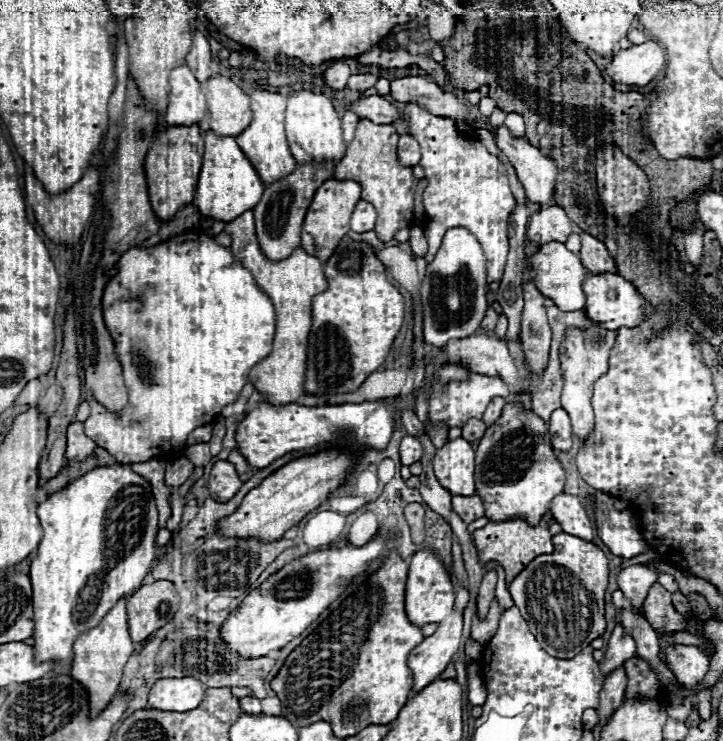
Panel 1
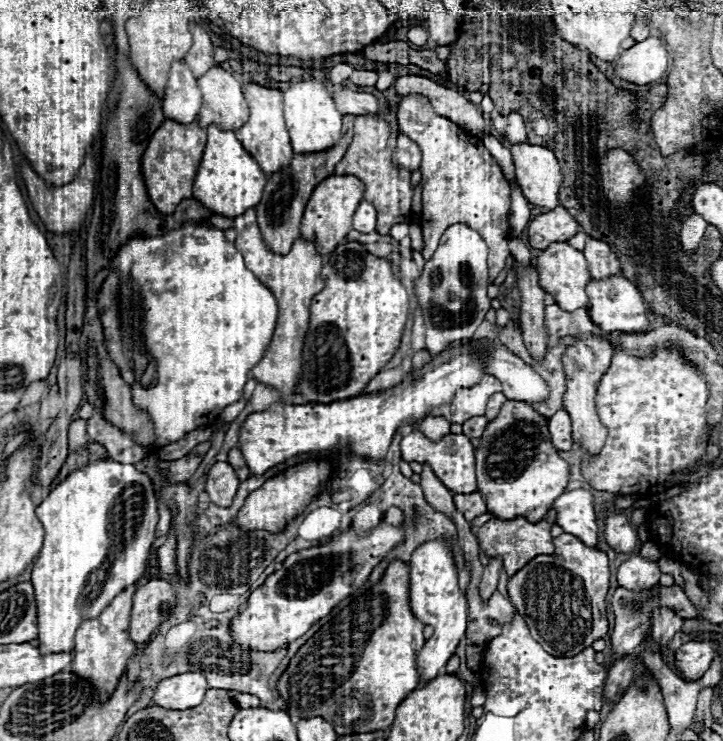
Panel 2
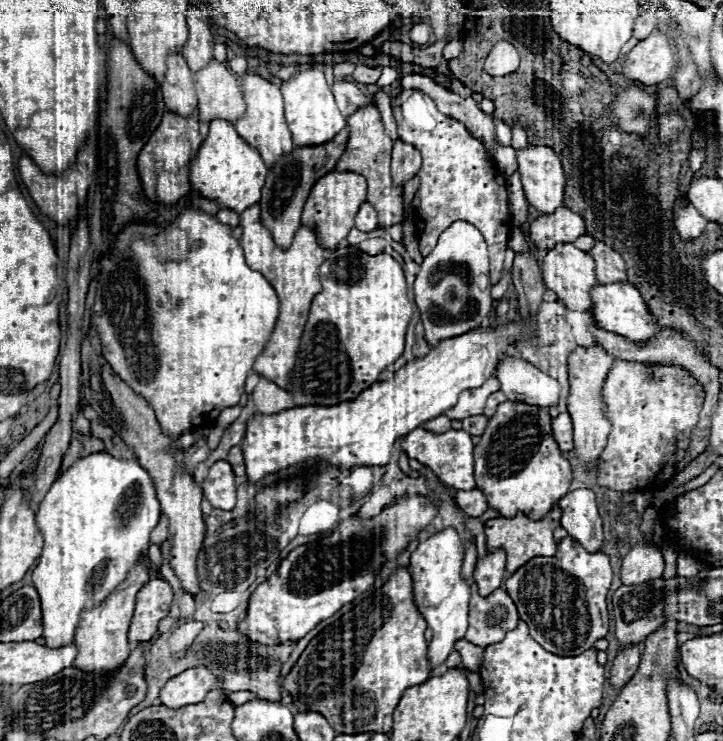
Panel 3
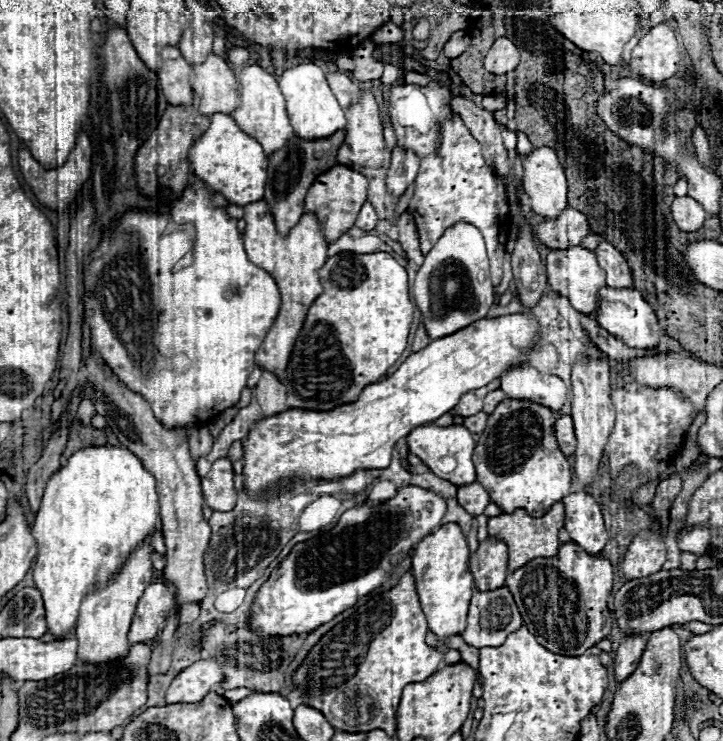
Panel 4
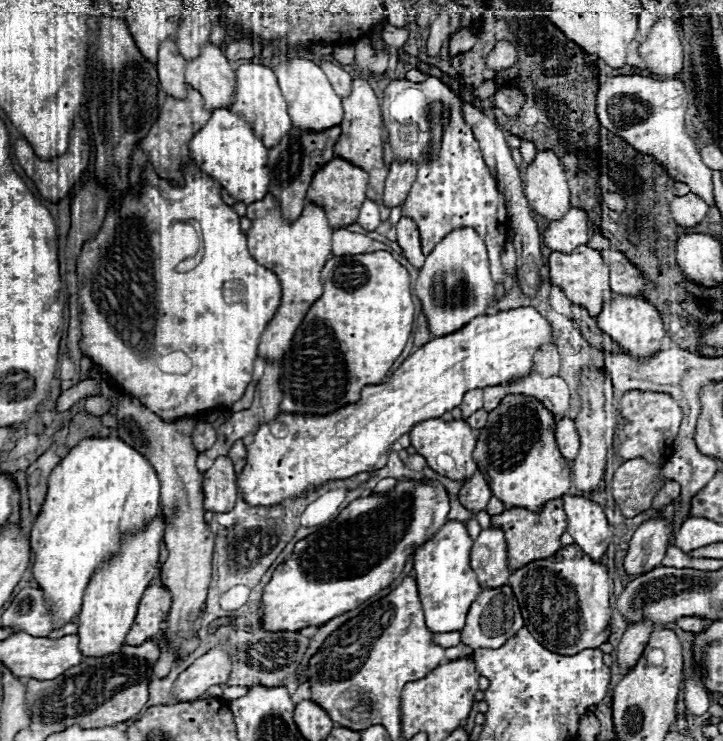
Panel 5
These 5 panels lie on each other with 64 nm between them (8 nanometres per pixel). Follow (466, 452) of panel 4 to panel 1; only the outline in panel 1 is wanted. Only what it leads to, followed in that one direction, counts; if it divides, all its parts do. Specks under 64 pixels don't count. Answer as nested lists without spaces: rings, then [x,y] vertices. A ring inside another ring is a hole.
[[[402,440],[400,444],[400,458],[404,466],[410,466],[412,462],[418,462],[422,458],[422,444],[420,440]],[[450,440],[442,448],[438,448],[434,456],[434,464],[438,464],[438,482],[450,492],[458,496],[472,496],[474,488],[474,448],[468,440]]]

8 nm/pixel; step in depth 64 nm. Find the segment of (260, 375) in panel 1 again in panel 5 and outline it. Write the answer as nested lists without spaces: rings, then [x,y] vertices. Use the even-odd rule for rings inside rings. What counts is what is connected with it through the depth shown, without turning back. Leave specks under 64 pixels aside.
[[[268,194],[264,200],[258,200],[254,204],[248,204],[246,216],[252,220],[252,228],[248,230],[248,250],[256,258],[256,262],[280,278],[282,284],[282,302],[274,314],[274,318],[268,322],[266,330],[262,332],[262,342],[258,346],[258,356],[266,360],[282,360],[286,350],[290,348],[290,340],[294,332],[298,330],[298,324],[322,296],[322,282],[320,282],[320,270],[324,268],[326,260],[330,258],[330,238],[334,228],[330,228],[326,212],[320,204],[308,202],[300,214],[298,220],[290,222],[282,216],[280,202]]]

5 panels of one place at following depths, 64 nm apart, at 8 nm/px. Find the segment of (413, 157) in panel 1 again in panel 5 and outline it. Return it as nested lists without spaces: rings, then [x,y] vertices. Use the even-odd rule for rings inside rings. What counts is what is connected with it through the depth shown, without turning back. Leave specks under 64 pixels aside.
[[[394,160],[390,166],[390,172],[388,172],[388,178],[386,178],[382,202],[388,208],[400,206],[406,200],[412,182],[414,182],[414,164]]]

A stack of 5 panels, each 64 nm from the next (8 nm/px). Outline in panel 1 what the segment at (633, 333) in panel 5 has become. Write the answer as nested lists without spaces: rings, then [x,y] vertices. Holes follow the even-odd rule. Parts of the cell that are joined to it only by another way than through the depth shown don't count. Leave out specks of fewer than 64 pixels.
[[[590,274],[584,280],[582,290],[588,298],[586,300],[586,314],[600,328],[606,328],[606,330],[636,328],[644,320],[644,308],[642,308],[638,290],[618,274],[598,274],[598,276]]]

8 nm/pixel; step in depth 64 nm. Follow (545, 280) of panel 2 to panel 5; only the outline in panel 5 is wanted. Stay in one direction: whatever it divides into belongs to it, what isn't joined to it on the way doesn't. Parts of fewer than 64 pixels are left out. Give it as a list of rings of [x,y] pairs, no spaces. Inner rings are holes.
[[[578,246],[570,254],[552,252],[550,254],[550,280],[552,284],[560,286],[562,292],[578,306],[584,306],[592,316],[598,316],[604,308],[604,304],[612,302],[612,290],[610,290],[610,268],[604,264],[602,252],[594,250],[590,246]]]

